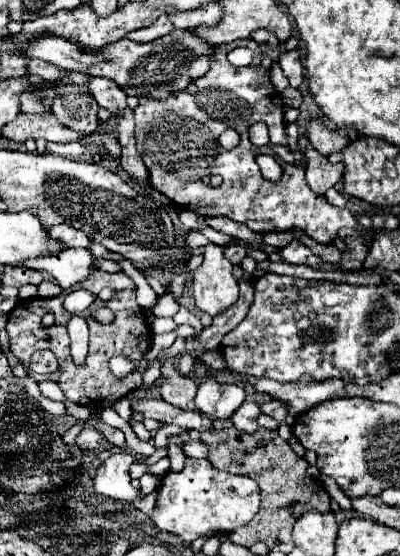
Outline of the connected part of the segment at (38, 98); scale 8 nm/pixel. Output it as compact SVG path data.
M46 81L36 83L36 85L30 85L20 95L20 113L46 115L48 111L52 111L54 89L56 89L56 83L46 83Z

